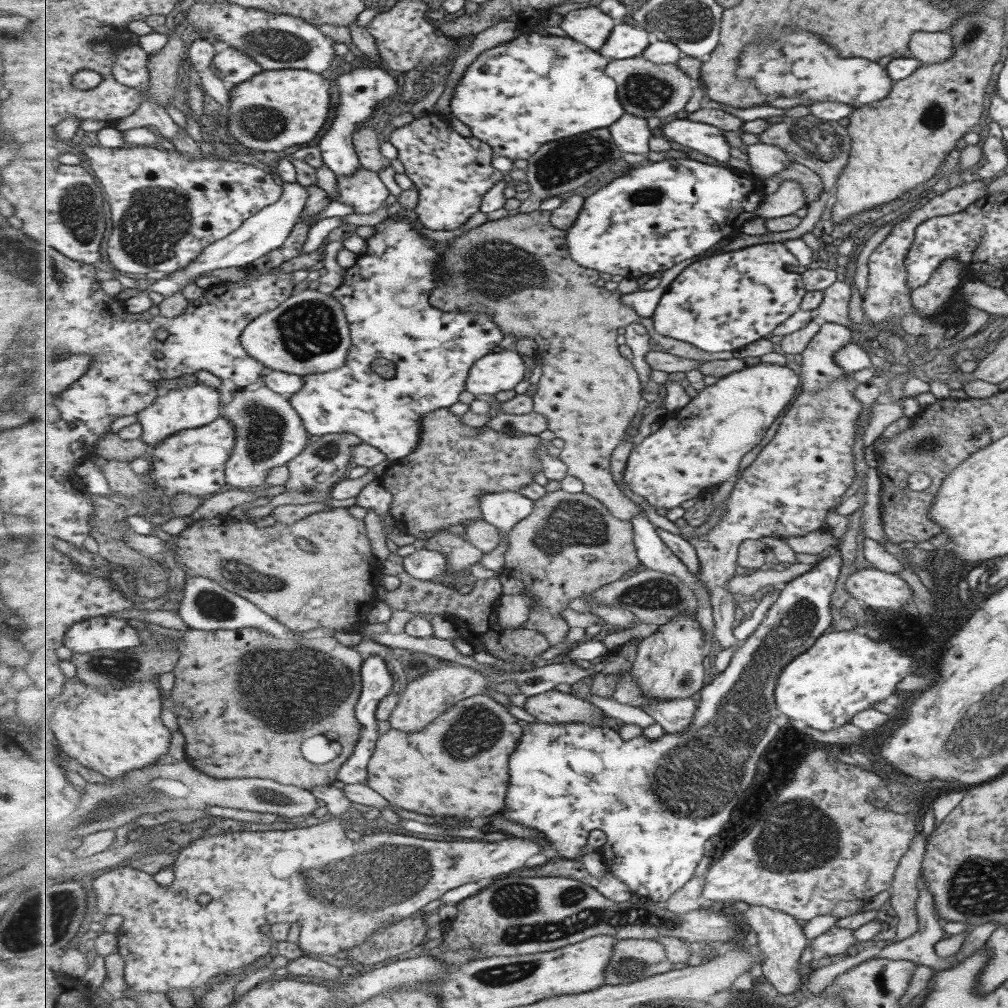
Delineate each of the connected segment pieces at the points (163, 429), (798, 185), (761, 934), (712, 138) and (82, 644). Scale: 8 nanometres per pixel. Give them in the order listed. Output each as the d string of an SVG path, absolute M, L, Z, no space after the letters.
M191 378L189 386L162 391L155 402L141 413L137 414L142 424L142 439L150 448L161 446L169 437L174 437L183 430L199 429L217 421L222 415L223 403L221 392L217 387L207 386L205 382Z
M794 179L783 180L777 191L766 194L766 201L762 202L759 213L764 219L779 218L795 214L806 205L802 183Z
M750 906L742 915L747 920L750 932L757 933L759 949L764 954L759 975L784 995L797 992L806 979L807 970L803 965L799 965L805 945L803 928L791 914L771 910L767 906Z
M684 118L667 123L661 131L671 141L697 150L723 164L729 164L731 147L723 130L716 126Z
M95 617L74 624L64 637L64 656L70 653L117 651L142 645L139 632L125 619Z

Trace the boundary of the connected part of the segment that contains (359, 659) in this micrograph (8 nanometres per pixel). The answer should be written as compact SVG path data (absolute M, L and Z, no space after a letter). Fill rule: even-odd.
M257 627L240 628L237 630L201 630L189 628L189 630L183 632L183 637L179 642L178 648L181 655L178 665L173 671L175 682L170 691L170 696L177 704L182 704L183 707L189 708L189 711L191 711L195 718L192 722L183 717L177 719L179 731L186 736L185 750L188 761L194 767L215 778L265 778L310 791L316 786L329 786L335 780L338 780L339 769L351 758L355 749L357 749L358 742L362 738L363 725L359 722L356 710L362 696L362 666L364 658L357 649L344 646L334 637L307 638L294 641L291 639L280 639L273 633ZM328 732L336 733L338 741L342 744L343 752L335 760L327 764L317 764L307 760L303 756L303 752L301 752L301 744L312 736L327 734Z

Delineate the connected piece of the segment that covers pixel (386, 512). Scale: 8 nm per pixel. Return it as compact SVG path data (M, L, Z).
M372 477L370 484L367 484L356 498L356 505L365 509L373 509L378 516L386 520L387 525L391 528L393 525L397 527L393 516L390 514L392 503L393 494L376 477Z

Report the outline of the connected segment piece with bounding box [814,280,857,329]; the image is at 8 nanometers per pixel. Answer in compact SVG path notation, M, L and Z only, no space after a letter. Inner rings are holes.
M843 281L832 282L822 290L822 301L814 308L819 322L834 322L849 328L857 324L847 319L847 303L849 302L849 285Z

